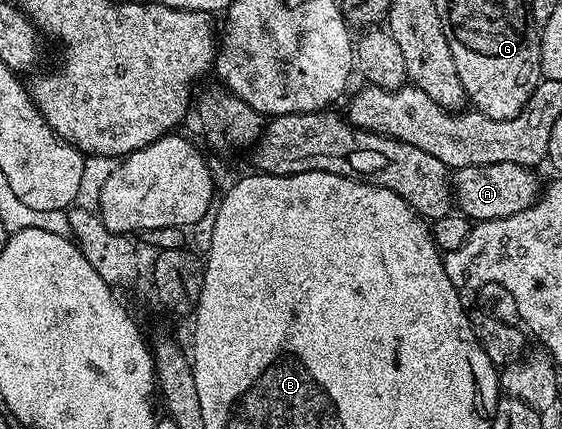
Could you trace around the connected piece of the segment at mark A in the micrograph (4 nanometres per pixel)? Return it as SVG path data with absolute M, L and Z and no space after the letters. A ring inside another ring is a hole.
M484 164L460 168L452 178L457 209L474 224L516 216L516 212L524 212L524 208L538 200L540 185L534 174L537 173L531 167L520 164Z

